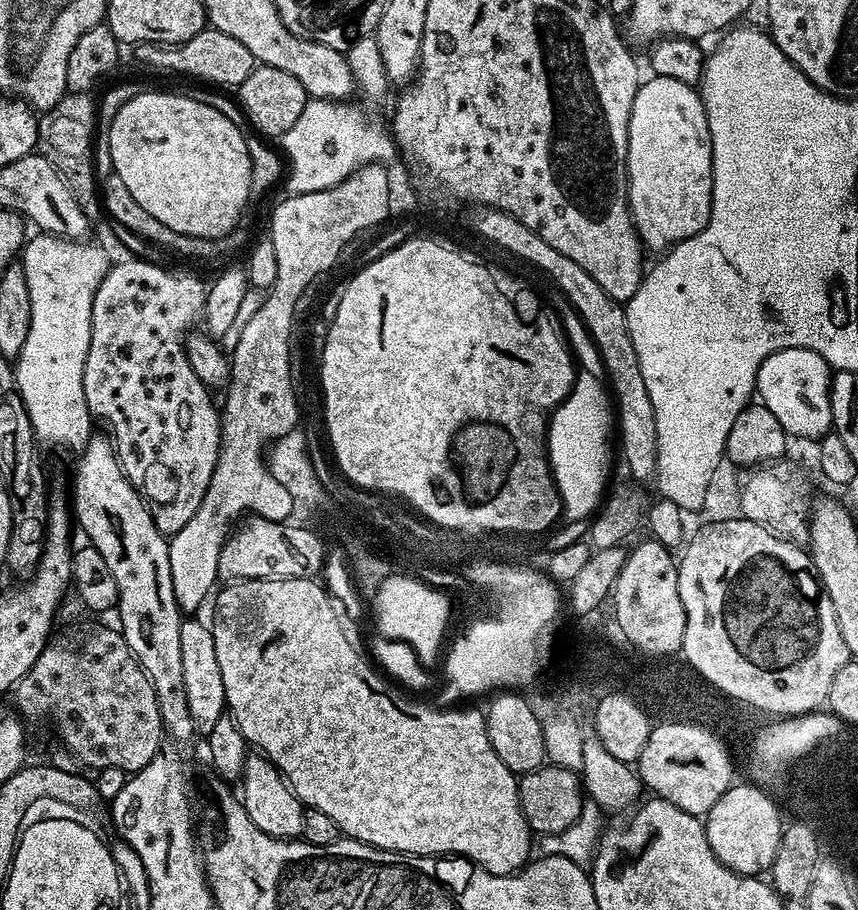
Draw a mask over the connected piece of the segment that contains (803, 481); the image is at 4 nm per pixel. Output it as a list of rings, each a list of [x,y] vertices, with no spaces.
[[[782,458],[769,466],[755,469],[748,480],[744,490],[744,516],[745,519],[756,521],[765,528],[771,529],[777,536],[781,536],[800,547],[811,543],[809,526],[811,524],[811,510],[814,503],[814,486],[809,474],[796,462]]]

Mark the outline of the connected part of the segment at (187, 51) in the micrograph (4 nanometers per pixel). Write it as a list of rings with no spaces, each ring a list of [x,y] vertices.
[[[208,26],[194,38],[184,44],[137,44],[134,52],[144,64],[153,64],[156,68],[169,68],[172,72],[185,72],[188,76],[197,76],[200,80],[209,80],[212,84],[232,84],[238,86],[257,67],[255,58],[242,46],[242,42],[222,34],[217,28]]]

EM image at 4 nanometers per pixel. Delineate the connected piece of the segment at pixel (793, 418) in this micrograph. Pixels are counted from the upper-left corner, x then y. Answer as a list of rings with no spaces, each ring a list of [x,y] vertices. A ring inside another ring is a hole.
[[[788,347],[766,358],[758,370],[756,379],[756,394],[765,408],[768,408],[774,418],[784,428],[787,435],[798,438],[823,439],[832,429],[833,412],[830,406],[829,390],[831,388],[832,368],[816,351],[802,347]]]

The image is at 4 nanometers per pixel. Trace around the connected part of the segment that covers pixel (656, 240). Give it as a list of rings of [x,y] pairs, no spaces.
[[[652,76],[645,79],[637,90],[628,127],[628,209],[632,211],[632,221],[636,223],[636,232],[640,235],[641,245],[648,250],[653,248],[656,254],[663,253],[669,246],[679,244],[686,238],[698,235],[708,225],[712,213],[712,135],[706,118],[704,101],[693,85],[678,82],[674,78]]]

